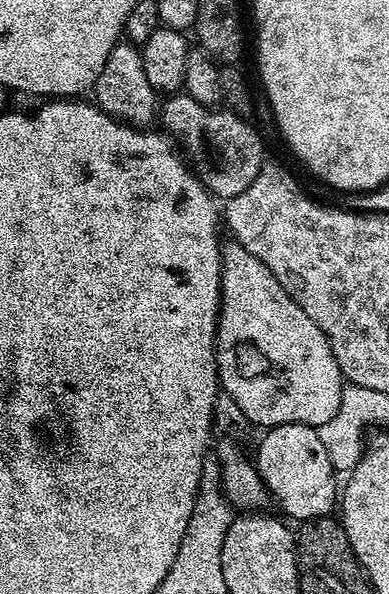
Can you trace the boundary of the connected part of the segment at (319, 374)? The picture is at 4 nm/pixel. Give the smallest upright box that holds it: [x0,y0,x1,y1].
[215,240,343,427]

